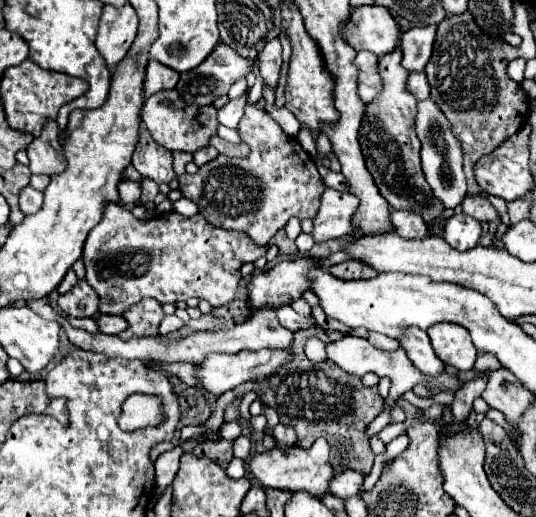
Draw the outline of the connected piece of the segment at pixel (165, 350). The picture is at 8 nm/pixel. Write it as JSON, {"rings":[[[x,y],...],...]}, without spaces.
{"rings":[[[45,298],[41,300],[29,300],[27,302],[31,310],[35,310],[39,316],[43,318],[53,318],[57,322],[61,322],[63,330],[67,332],[69,340],[73,344],[77,344],[79,348],[83,350],[93,350],[93,352],[101,352],[101,354],[107,354],[107,356],[113,356],[113,358],[127,358],[127,360],[143,360],[143,362],[149,362],[149,360],[159,360],[159,362],[165,362],[165,364],[171,364],[171,362],[191,362],[191,364],[199,364],[203,362],[203,358],[207,358],[207,354],[237,354],[241,350],[261,350],[261,348],[273,348],[273,346],[279,346],[279,348],[289,348],[293,344],[293,336],[295,332],[281,326],[281,322],[277,320],[277,308],[263,308],[263,310],[255,310],[251,314],[251,318],[231,330],[201,330],[201,332],[193,332],[191,336],[183,338],[183,340],[175,340],[175,342],[165,342],[161,340],[159,336],[157,338],[131,338],[127,342],[123,342],[119,336],[107,336],[107,334],[87,334],[85,330],[77,330],[73,328],[65,318],[61,318],[59,314],[53,312],[53,308],[47,304]]]}

